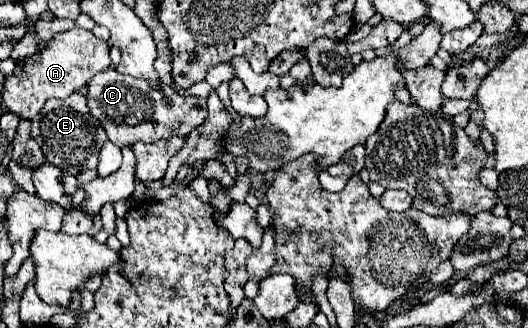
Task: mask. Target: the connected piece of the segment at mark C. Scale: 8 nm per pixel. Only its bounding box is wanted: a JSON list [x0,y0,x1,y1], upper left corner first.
[87,68,207,148]

